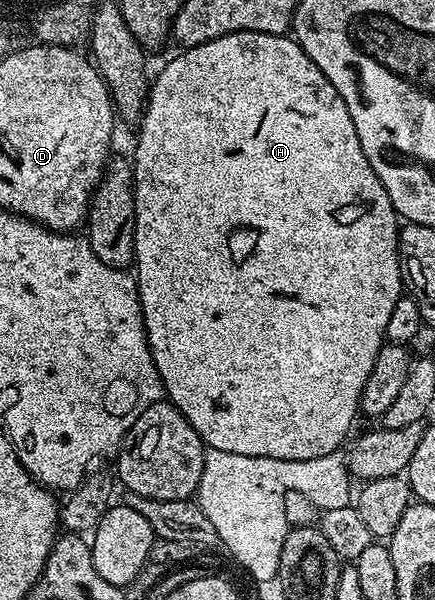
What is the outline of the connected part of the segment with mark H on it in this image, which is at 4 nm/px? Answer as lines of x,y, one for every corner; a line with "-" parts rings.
237,32
237,33
236,33
236,34
224,34
224,38
216,38
216,39
215,39
215,40
213,40
213,41
212,41
212,42
204,42
204,43
203,43
203,44
201,44
201,45
200,45
200,46
196,46
196,47
195,47
195,48
187,48
187,49
185,49
185,50
182,50
182,51
179,51
179,53
180,53
180,54
179,54
179,56
174,56
174,57
172,57
172,58
171,58
171,60
170,60
170,61
168,61
168,62
167,62
167,64
166,64
166,65
164,65
164,66
163,66
163,68
162,68
162,69
160,69
160,70
159,70
159,72
158,72
158,77
156,77
156,76
154,76
154,77
153,77
153,80
152,80
152,83
151,83
151,84
150,84
150,85
149,85
149,96
148,96
148,98
147,98
147,100
146,100
146,111
145,111
145,112
144,112
144,113
143,113
143,115
142,115
142,118
141,118
141,121
140,121
140,123
139,123
139,124
138,124
138,125
137,125
137,128
136,128
136,129
138,129
138,145
136,145
136,146
135,146
135,148
134,148
134,156
133,156
133,155
132,155
132,167
133,167
133,169
134,169
134,197
135,197
135,198
136,198
136,234
135,234
135,235
134,235
134,263
133,263
133,267
134,267
134,268
135,268
135,269
137,269
137,268
138,268
138,272
137,272
137,271
136,271
136,279
137,279
137,282
138,282
138,301
139,301
139,302
140,302
140,306
141,306
141,307
142,307
142,317
143,317
143,318
144,318
144,326
145,326
145,327
146,327
146,337
147,337
147,338
148,338
148,346
149,346
149,347
150,347
150,353
151,353
151,354
152,354
152,358
153,358
153,359
154,359
154,361
155,361
155,362
156,362
156,370
157,370
157,371
158,371
158,373
159,373
159,374
160,374
160,378
161,378
161,379
162,379
162,390
163,390
163,393
164,393
164,396
165,396
165,399
166,399
166,400
167,400
167,401
170,401
170,403
172,403
172,404
174,404
174,406
175,406
175,408
176,408
176,410
178,410
178,411
179,411
179,412
180,412
180,414
182,414
182,415
183,415
183,416
184,416
184,418
186,418
186,419
187,419
187,420
188,420
188,422
190,422
190,423
191,423
191,426
192,426
192,428
193,428
193,429
194,429
194,430
196,430
196,432
197,432
197,434
199,434
199,436
200,436
200,438
201,438
201,439
202,439
202,440
203,440
203,442
204,442
204,444
205,444
205,446
206,446
206,448
215,448
215,449
216,449
216,450
226,450
226,451
227,451
227,452
228,452
228,454
242,454
242,455
250,455
250,456
259,456
259,457
260,457
260,458
272,458
272,459
312,459
312,458
320,458
320,456
321,456
321,455
328,455
328,454
332,454
332,452
333,452
333,451
336,451
336,450
338,450
338,449
341,449
341,448
342,448
342,447
343,447
343,445
345,445
345,444
346,444
346,443
344,443
344,442
345,442
345,440
346,440
346,435
348,435
348,434
349,434
349,432
350,432
350,427
352,427
352,426
353,426
353,424
354,424
354,419
356,419
356,418
357,418
357,416
360,416
360,405
361,405
361,403
362,403
362,391
363,391
363,390
364,390
364,382
368,382
368,374
372,374
372,362
376,362
376,354
377,354
377,353
378,353
378,351
380,351
380,349
381,349
381,348
382,348
382,346
383,346
383,343
384,343
384,340
383,340
383,337
385,337
385,335
386,335
386,327
387,327
387,326
388,326
388,318
389,318
389,317
390,317
390,315
391,315
391,314
392,314
392,309
393,309
393,308
395,308
395,307
396,307
396,302
397,302
397,301
398,301
398,299
400,299
400,297
401,297
401,296
403,296
403,295
404,295
404,277
403,277
403,274
402,274
402,263
400,263
400,262
399,262
399,261
398,261
398,229
399,229
399,222
400,222
400,217
399,217
399,214
398,214
398,212
397,212
397,210
396,210
396,209
394,209
394,207
393,207
393,206
392,206
392,198
388,198
388,190
384,190
384,182
380,182
380,178
379,178
379,177
378,177
378,175
377,175
377,174
376,174
376,170
372,170
372,166
371,166
371,165
370,165
370,163
369,163
369,162
368,162
368,158
364,158
364,150
360,150
360,138
356,138
356,126
352,126
352,114
348,114
348,106
344,106
344,98
340,98
340,94
336,94
336,86
332,86
332,82
328,82
328,78
324,78
324,74
323,74
323,73
322,73
322,71
321,71
321,70
320,70
320,66
316,66
316,62
312,62
312,58
308,58
308,54
304,54
304,50
303,50
303,49
302,49
302,47
301,47
301,46
299,46
299,44
298,44
298,41
297,41
297,40
295,40
295,39
293,39
293,38
291,38
291,37
290,37
290,36
289,36
289,35
285,35
285,36
277,36
277,35
276,35
276,34
260,34
260,33
259,33
259,32

